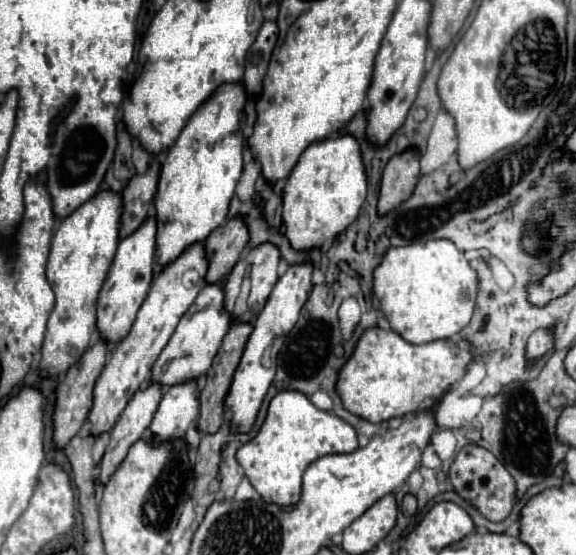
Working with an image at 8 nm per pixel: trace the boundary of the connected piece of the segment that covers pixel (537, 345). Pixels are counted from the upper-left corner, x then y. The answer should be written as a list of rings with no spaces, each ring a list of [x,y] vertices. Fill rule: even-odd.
[[[538,329],[530,335],[528,345],[526,345],[526,359],[528,365],[536,363],[542,355],[546,355],[554,347],[554,331],[552,329]]]

